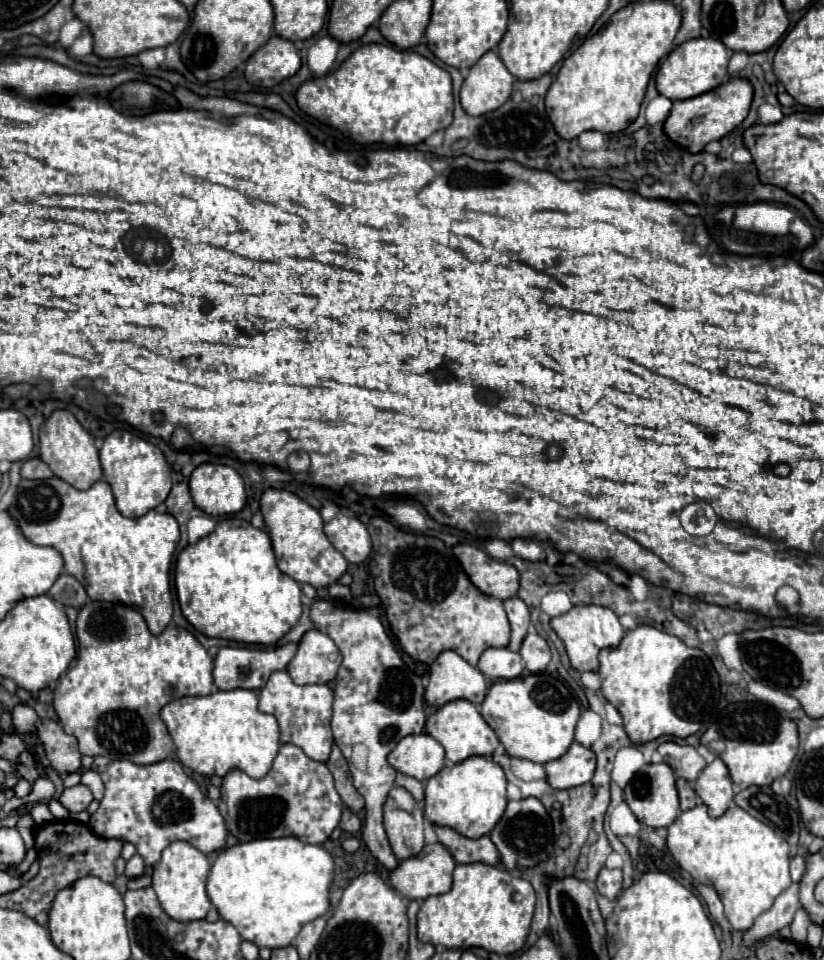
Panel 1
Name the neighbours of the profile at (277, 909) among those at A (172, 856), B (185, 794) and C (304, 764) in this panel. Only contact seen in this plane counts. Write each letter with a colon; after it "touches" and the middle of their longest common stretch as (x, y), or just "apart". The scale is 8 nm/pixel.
A: touches (205, 884)
B: touches (220, 850)
C: touches (281, 837)

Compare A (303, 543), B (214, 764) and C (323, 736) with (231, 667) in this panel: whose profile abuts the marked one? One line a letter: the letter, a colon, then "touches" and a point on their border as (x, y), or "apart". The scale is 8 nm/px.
A: apart
B: touches (236, 689)
C: touches (270, 676)

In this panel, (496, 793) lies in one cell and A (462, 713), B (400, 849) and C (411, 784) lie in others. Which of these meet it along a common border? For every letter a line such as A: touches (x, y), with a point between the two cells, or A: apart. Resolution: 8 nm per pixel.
A: touches (469, 757)
B: touches (423, 813)
C: touches (423, 792)

